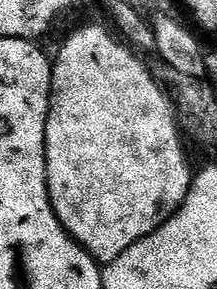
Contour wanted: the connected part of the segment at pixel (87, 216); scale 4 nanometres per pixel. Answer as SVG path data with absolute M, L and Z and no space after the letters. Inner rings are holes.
M84 26L76 30L64 42L60 55L55 55L52 68L52 101L48 104L48 123L46 124L46 160L48 161L48 198L52 202L58 220L67 232L91 258L101 264L118 260L126 248L138 244L138 240L149 238L159 226L166 224L180 210L180 205L192 188L194 169L188 163L188 150L184 147L184 138L180 135L181 123L178 121L175 106L167 90L157 82L149 63L143 62L141 55L121 40L113 31L104 26Z

